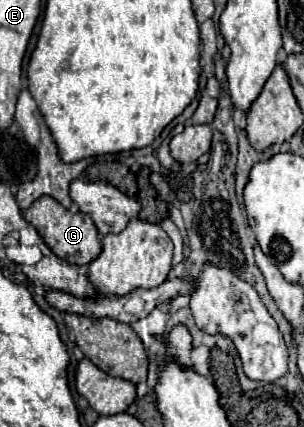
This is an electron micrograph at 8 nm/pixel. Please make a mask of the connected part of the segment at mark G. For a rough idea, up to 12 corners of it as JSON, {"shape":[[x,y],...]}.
{"shape":[[50,196],[24,220],[56,256],[88,266],[102,250],[92,218]]}

